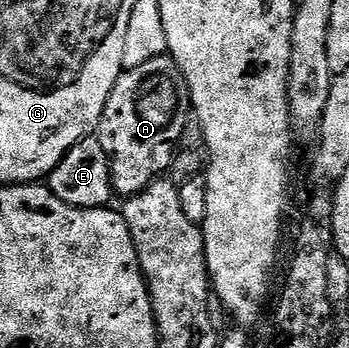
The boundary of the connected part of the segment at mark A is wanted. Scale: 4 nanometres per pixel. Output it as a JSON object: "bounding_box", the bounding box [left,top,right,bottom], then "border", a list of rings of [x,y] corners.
{"bounding_box":[96,53,191,198],"border":[[[169,53],[147,60],[140,68],[123,70],[96,127],[97,140],[108,156],[115,195],[130,198],[169,171],[180,132],[184,132],[184,124],[191,116],[190,90]]]}

